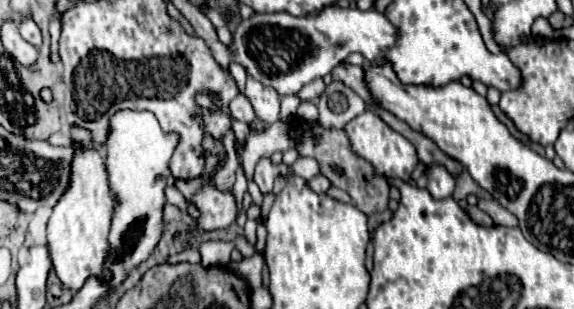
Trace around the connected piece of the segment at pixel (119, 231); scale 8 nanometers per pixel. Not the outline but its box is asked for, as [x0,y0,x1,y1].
[104,111,178,287]

